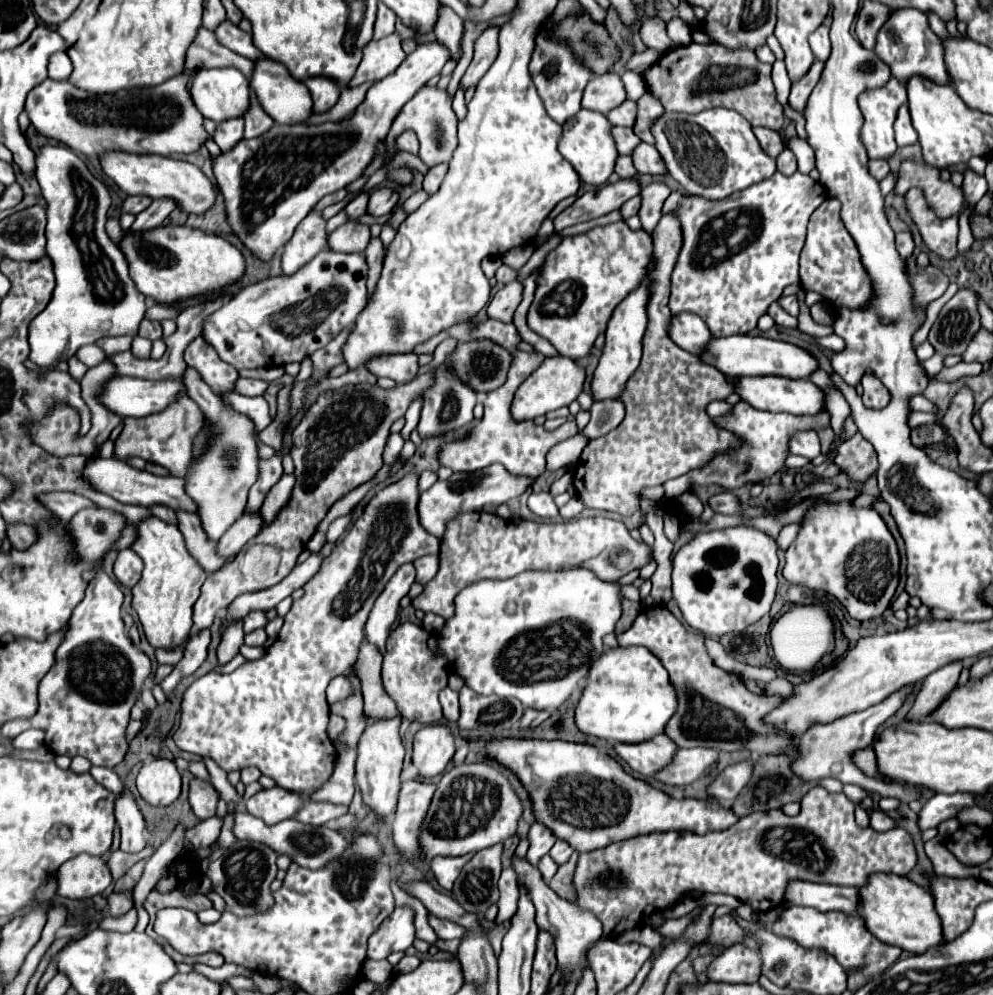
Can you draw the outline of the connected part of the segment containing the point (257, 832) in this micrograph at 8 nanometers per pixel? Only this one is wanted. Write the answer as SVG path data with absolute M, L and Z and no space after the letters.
M235 812L233 834L235 834L237 840L255 840L255 842L267 844L277 854L287 854L299 866L305 866L305 868L311 868L311 870L323 868L329 860L333 860L337 854L341 854L347 848L347 840L337 830L329 830L327 826L309 826L309 824L301 824L293 818L283 820L275 826L265 826L259 818L255 818L247 812Z

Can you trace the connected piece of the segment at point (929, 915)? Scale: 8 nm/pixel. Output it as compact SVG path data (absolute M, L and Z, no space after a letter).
M871 874L867 878L867 886L859 888L859 910L857 916L863 918L863 924L867 930L883 940L885 944L899 946L913 954L923 954L931 946L943 944L943 932L939 916L935 914L933 898L927 892L927 888L917 886L905 876L897 874Z

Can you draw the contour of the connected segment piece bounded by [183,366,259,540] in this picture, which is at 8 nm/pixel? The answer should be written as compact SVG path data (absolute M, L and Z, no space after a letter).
M185 368L183 382L187 382L189 396L199 404L199 408L213 422L215 428L215 440L209 444L209 450L187 470L185 490L197 504L197 514L203 522L203 530L207 532L207 536L211 540L219 540L223 532L239 518L239 514L243 514L249 488L259 474L259 454L253 434L253 422L235 410L227 410L221 398L213 394L213 390L201 380L195 368Z

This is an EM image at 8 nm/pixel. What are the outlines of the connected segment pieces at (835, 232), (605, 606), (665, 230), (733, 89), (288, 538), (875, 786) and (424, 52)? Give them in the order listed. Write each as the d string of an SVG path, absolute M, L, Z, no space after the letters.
M827 198L811 214L807 240L801 250L801 262L799 262L799 278L803 290L813 290L821 294L831 314L837 314L839 308L863 310L873 298L873 282L865 266L861 264L861 256L855 246L855 240L843 226L839 212L841 212L841 202L835 198Z
M573 568L573 570L559 570L559 572L523 572L515 578L509 580L483 580L483 582L473 582L473 586L467 586L455 596L455 614L445 620L445 626L439 632L437 646L439 652L447 658L451 670L463 678L465 686L475 690L477 694L483 696L499 696L499 698L517 698L525 708L537 708L537 710L553 710L559 708L571 692L577 688L577 684L587 676L591 664L603 654L603 636L607 632L615 630L615 622L621 618L621 590L619 584L613 582L601 582L591 570L585 568Z
M663 214L653 232L653 240L655 240L655 252L653 252L655 266L649 282L651 298L647 304L647 334L643 336L643 358L635 374L629 378L627 388L621 396L621 402L627 408L627 416L607 436L595 438L583 448L583 454L577 462L577 470L573 476L573 488L587 508L609 510L621 516L631 516L633 512L639 512L639 494L643 488L665 484L675 476L701 468L715 454L739 444L739 438L735 438L725 430L719 430L705 412L711 400L725 400L731 394L731 384L719 370L715 370L709 364L703 364L695 354L679 348L667 334L669 318L671 318L671 312L667 308L669 290L671 290L671 272L677 262L679 250L683 246L683 232L679 226L679 218L675 218L675 214Z
M687 44L677 46L659 56L655 64L651 64L643 72L647 90L659 98L667 112L683 112L683 114L697 114L699 110L707 110L711 106L723 106L739 112L749 120L751 126L763 126L775 132L783 128L783 108L775 100L775 86L771 80L771 64L763 64L751 50L727 50L717 44Z
M419 372L415 380L395 386L393 390L383 390L379 386L369 384L357 384L357 386L343 386L339 390L325 390L319 394L319 398L313 402L313 406L305 412L297 428L293 430L293 446L291 446L291 458L295 464L295 486L291 492L289 502L279 510L275 520L271 524L281 524L281 580L293 570L297 556L305 550L305 544L315 534L317 524L325 518L327 510L345 494L355 490L357 486L369 482L383 466L383 446L389 436L389 428L397 418L403 418L409 404L423 394L427 386L431 386L433 376L427 372Z
M905 686L903 690L891 694L889 698L885 698L883 702L863 710L863 712L855 712L855 714L849 714L845 718L839 718L827 726L813 726L811 730L807 730L801 738L799 738L799 754L795 754L793 762L791 762L791 770L795 770L795 774L799 774L799 778L803 778L803 782L813 782L813 780L819 780L819 786L825 788L827 792L841 792L843 790L843 784L857 784L873 794L879 794L879 796L889 796L889 798L897 798L901 802L911 802L911 800L923 800L919 792L915 792L915 788L907 788L903 784L895 784L895 782L879 782L877 778L867 778L863 772L859 772L859 768L851 762L851 754L855 754L855 750L863 750L867 746L871 746L871 742L875 740L875 734L877 734L877 728L889 718L893 716L905 696L911 694L911 686Z
M439 40L423 42L405 58L395 74L389 74L369 88L353 116L319 126L275 124L263 136L241 140L229 152L213 158L213 172L223 194L227 222L243 246L249 248L257 260L271 260L315 202L361 176L373 160L375 144L387 136L401 106L409 102L425 82L437 76L447 60L447 46Z

